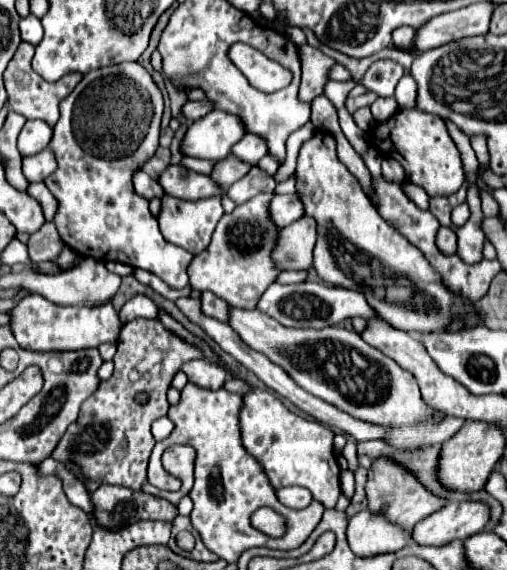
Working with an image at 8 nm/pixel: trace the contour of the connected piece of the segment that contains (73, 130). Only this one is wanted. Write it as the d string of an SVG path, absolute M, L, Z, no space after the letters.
M120 63L86 73L74 91L60 103L60 119L54 125L54 137L50 141L58 169L44 183L60 203L54 217L58 233L62 241L78 255L104 261L120 261L158 275L174 289L182 289L188 285L186 269L194 255L164 241L158 229L158 221L148 209L148 199L136 195L132 187L132 175L158 149L162 109L162 93L152 81L152 75L140 63Z

